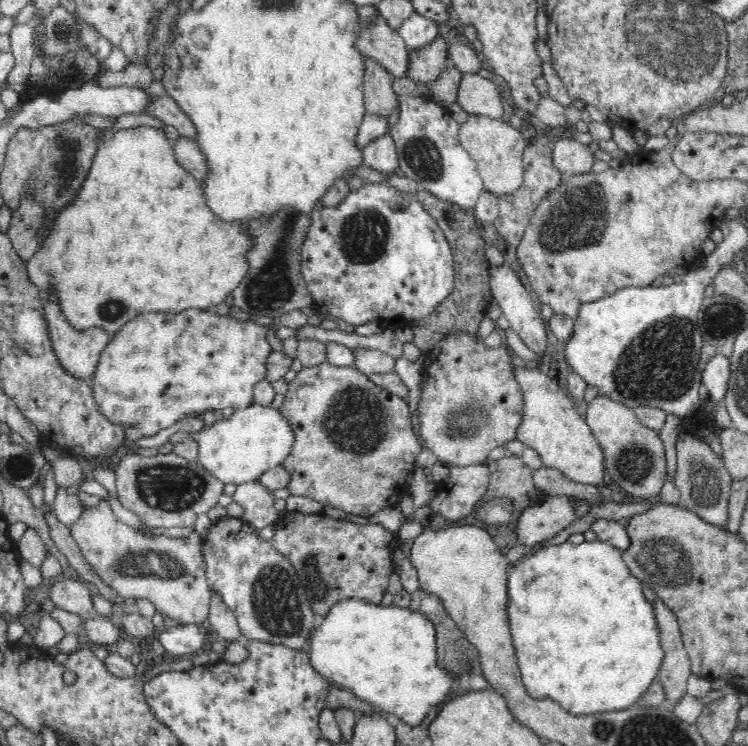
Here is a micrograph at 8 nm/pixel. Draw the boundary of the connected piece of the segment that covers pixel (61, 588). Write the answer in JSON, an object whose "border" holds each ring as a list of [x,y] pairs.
{"border":[[[62,578],[49,589],[48,596],[55,608],[87,616],[94,614],[91,596],[95,590],[86,582]]]}

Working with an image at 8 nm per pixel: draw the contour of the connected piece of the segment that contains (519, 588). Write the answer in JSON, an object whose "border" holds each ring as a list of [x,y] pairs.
{"border":[[[565,541],[540,547],[529,554],[517,565],[507,568],[507,623],[512,633],[512,643],[515,649],[517,664],[524,683],[525,691],[532,699],[555,700],[564,710],[573,715],[592,715],[600,712],[616,712],[634,706],[635,702],[647,691],[650,683],[657,678],[657,670],[663,659],[661,650],[660,633],[657,631],[653,605],[649,603],[644,594],[639,580],[633,578],[624,564],[622,551],[610,543],[598,541],[583,541],[580,544],[571,544]]]}

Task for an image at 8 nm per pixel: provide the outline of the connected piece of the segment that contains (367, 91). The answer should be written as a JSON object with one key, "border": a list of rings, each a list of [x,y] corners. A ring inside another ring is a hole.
{"border":[[[366,58],[364,66],[363,101],[365,113],[382,115],[382,117],[386,117],[387,119],[392,111],[398,110],[399,106],[398,95],[394,93],[392,88],[391,74],[374,59]]]}

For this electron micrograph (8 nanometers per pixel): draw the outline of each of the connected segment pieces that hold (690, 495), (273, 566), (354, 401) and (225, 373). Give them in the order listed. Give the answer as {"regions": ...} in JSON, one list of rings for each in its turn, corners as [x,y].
{"regions":[[[[682,432],[676,439],[675,486],[680,491],[680,503],[683,507],[696,513],[702,520],[713,525],[724,526],[727,521],[728,498],[731,482],[728,469],[708,443],[691,434]]],[[[241,517],[222,518],[216,524],[212,524],[202,542],[201,558],[203,558],[204,575],[207,578],[205,582],[209,590],[212,593],[217,592],[221,602],[233,612],[241,634],[246,638],[308,650],[309,636],[318,617],[310,608],[308,595],[290,559],[275,549],[270,539],[260,539],[258,531]]],[[[327,361],[316,366],[303,367],[296,374],[296,378],[288,383],[284,403],[277,409],[294,432],[291,451],[281,462],[281,467],[289,474],[287,488],[290,495],[307,497],[324,507],[340,508],[346,513],[364,517],[397,505],[408,493],[406,478],[412,466],[408,466],[408,458],[380,458],[382,440],[390,432],[390,422],[394,422],[394,418],[389,416],[394,406],[408,404],[374,385],[368,376],[360,373],[355,367],[336,367]]],[[[190,308],[188,311],[178,312],[178,314],[154,312],[142,313],[138,317],[129,320],[121,326],[118,332],[115,332],[106,348],[102,351],[98,365],[95,369],[95,374],[90,380],[93,397],[101,410],[103,416],[112,424],[130,425],[124,430],[125,441],[134,441],[142,438],[142,436],[154,436],[158,434],[162,428],[169,428],[183,418],[188,417],[206,417],[209,418],[213,410],[233,407],[243,409],[253,404],[254,386],[262,380],[267,380],[268,374],[268,356],[276,347],[273,338],[277,328],[280,327],[278,320],[275,320],[270,326],[263,326],[255,323],[252,320],[240,321],[229,317],[228,315],[218,315],[215,311],[199,310],[199,308]]]]}

